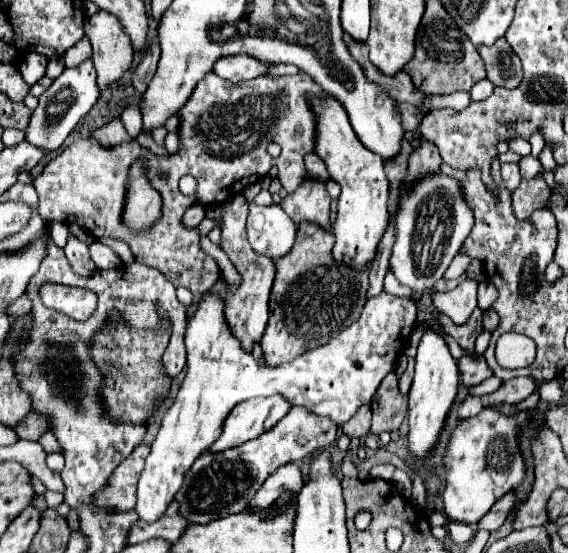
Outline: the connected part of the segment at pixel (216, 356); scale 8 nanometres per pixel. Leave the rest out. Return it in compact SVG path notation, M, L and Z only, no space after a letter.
M386 291L368 299L358 321L330 339L324 347L306 351L298 359L280 367L260 367L250 353L242 351L240 341L230 333L224 319L220 295L204 293L198 311L188 319L186 353L188 371L176 401L162 417L162 427L150 445L146 467L138 479L136 507L140 519L158 521L176 491L184 483L184 473L220 437L224 419L234 405L252 397L284 395L290 405L304 407L314 415L330 417L338 427L344 425L362 405L370 405L382 379L396 369L406 341L416 325L416 303Z

